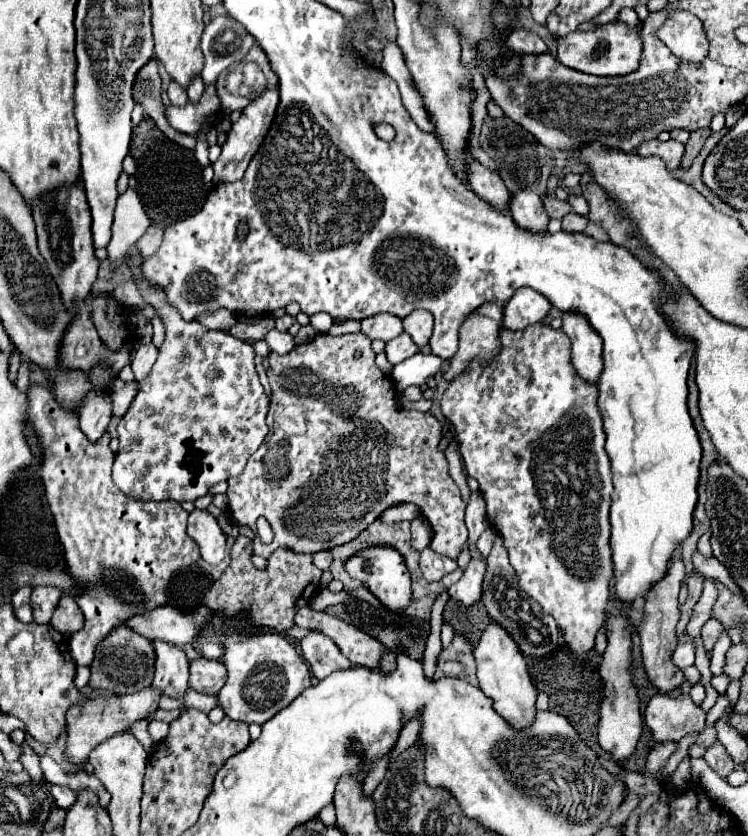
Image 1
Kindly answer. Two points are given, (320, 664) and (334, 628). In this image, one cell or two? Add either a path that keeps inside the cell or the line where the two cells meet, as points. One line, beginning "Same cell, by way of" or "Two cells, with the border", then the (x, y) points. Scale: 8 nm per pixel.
Two cells, with the border (311, 631), (323, 633), (326, 637), (331, 638), (337, 644), (338, 649), (351, 661), (352, 665)

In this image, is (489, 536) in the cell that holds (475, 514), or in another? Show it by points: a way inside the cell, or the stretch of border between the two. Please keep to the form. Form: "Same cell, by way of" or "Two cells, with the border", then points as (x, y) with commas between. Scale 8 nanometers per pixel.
Two cells, with the border (482, 559), (482, 554), (477, 548), (477, 540), (490, 527)

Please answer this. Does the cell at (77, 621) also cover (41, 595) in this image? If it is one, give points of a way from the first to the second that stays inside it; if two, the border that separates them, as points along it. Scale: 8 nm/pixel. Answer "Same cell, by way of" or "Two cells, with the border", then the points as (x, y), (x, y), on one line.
Two cells, with the border (50, 624), (54, 611), (57, 609), (57, 606), (59, 606), (59, 602), (61, 601), (61, 598), (64, 596), (64, 593)

